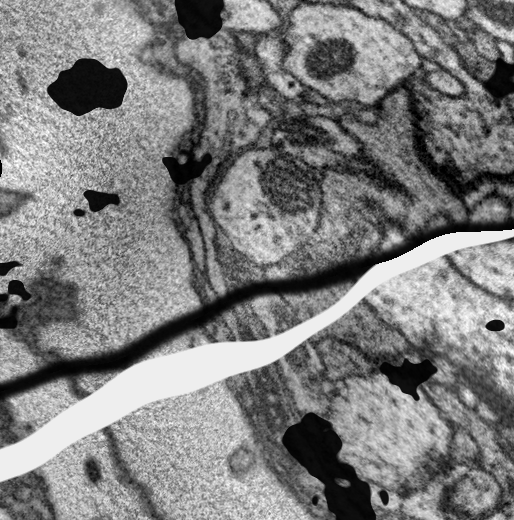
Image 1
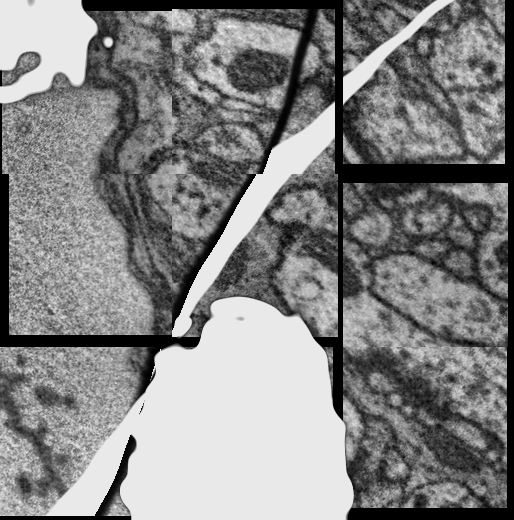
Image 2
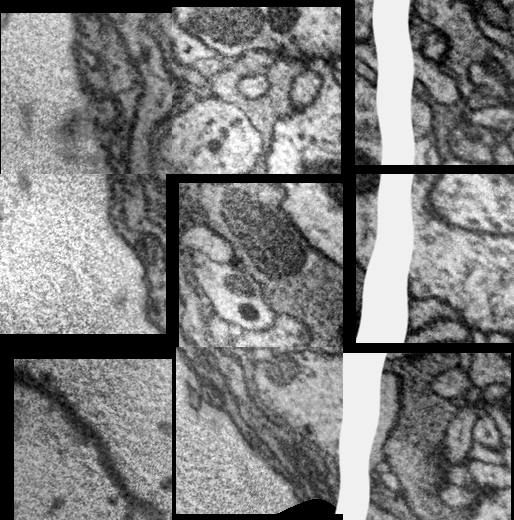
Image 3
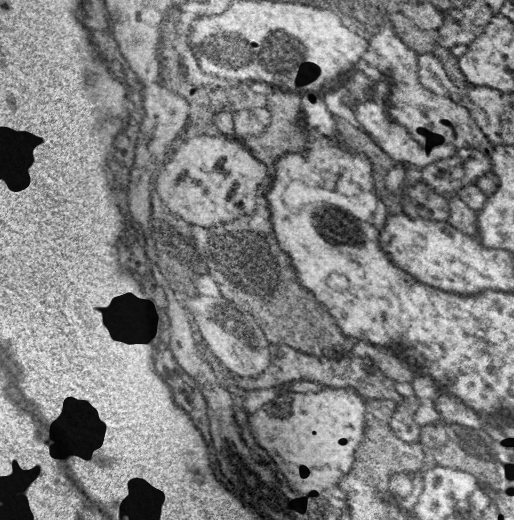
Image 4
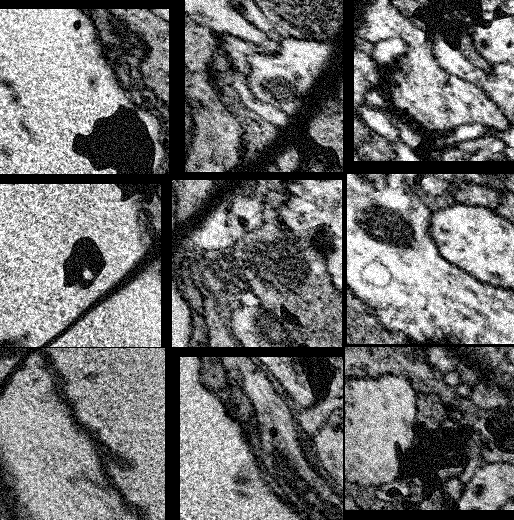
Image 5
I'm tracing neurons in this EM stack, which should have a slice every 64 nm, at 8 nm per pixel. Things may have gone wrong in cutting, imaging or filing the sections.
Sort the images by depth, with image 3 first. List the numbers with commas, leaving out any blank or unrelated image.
3, 4, 5, 2, 1

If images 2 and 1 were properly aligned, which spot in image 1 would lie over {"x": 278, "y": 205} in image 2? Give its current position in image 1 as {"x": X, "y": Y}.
{"x": 340, "y": 205}

